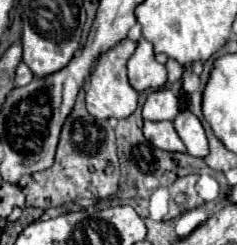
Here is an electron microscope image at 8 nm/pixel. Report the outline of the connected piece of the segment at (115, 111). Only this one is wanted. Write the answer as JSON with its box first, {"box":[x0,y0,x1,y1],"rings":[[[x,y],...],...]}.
{"box":[87,38,139,118],"rings":[[[125,38],[121,44],[117,44],[115,48],[111,48],[109,52],[101,54],[91,78],[89,78],[89,86],[87,86],[87,110],[89,114],[93,114],[93,118],[127,118],[133,114],[133,110],[137,108],[137,98],[139,94],[133,90],[133,86],[127,82],[127,60],[131,58],[131,54],[135,52],[135,42],[131,42],[129,38]]]}

